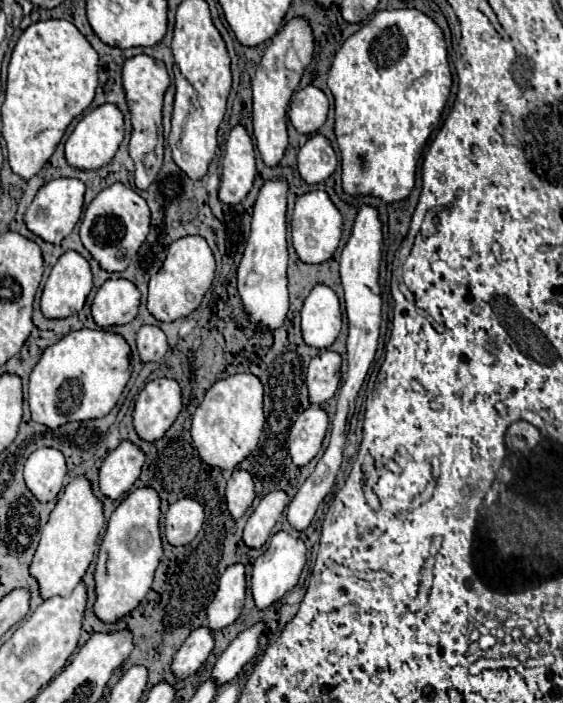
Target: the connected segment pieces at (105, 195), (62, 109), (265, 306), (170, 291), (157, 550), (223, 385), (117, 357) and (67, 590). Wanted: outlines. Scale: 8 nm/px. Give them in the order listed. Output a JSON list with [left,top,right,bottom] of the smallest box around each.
[[80,183,150,271],[2,19,98,179],[238,179,288,329],[148,235,214,321],[94,487,162,623],[192,373,264,469],[30,327,130,429],[30,477,104,599]]

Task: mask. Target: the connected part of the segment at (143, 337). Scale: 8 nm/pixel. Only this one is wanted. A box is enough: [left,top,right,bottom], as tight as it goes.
[136,325,168,363]

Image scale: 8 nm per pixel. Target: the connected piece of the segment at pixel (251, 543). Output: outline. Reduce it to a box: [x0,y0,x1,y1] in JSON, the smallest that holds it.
[244,491,290,547]

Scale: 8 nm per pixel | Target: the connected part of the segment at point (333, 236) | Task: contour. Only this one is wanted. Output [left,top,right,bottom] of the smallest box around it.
[290,189,342,263]

